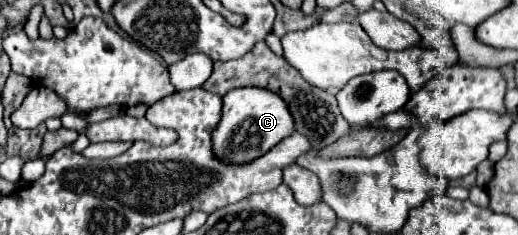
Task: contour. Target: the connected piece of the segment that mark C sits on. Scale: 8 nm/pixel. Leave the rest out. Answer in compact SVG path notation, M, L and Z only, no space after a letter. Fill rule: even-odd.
M235 88L223 96L221 120L213 130L213 154L225 164L247 164L291 134L293 118L279 96L259 88Z

